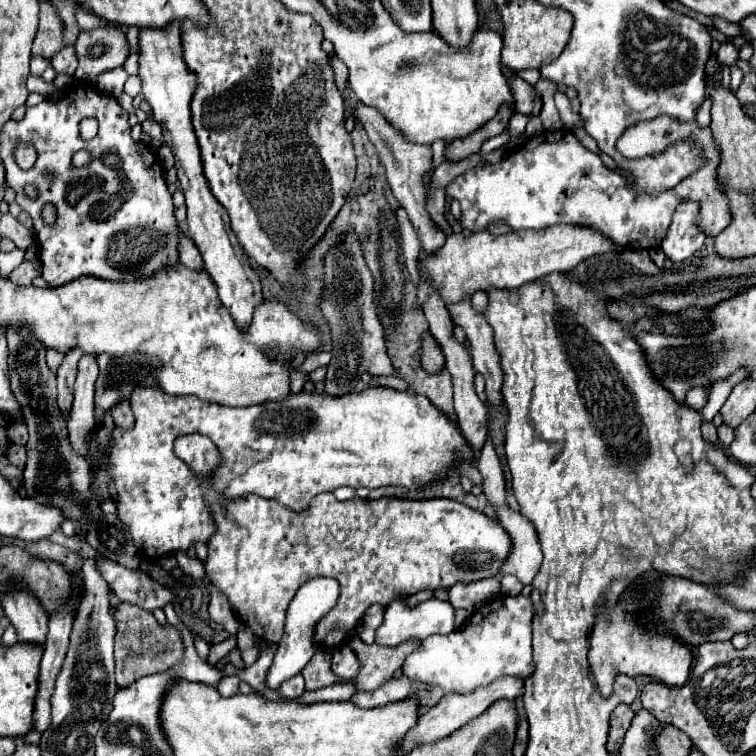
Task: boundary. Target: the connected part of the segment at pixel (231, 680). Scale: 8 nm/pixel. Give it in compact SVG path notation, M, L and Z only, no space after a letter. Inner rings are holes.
M230 675L230 677L222 679L216 689L218 689L222 695L234 695L234 693L238 693L238 683L240 683L240 679L238 679L236 675Z

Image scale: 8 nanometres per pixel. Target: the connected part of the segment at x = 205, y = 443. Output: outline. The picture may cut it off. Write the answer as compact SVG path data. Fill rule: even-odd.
M182 435L174 443L174 453L186 461L198 475L216 469L220 463L216 445L204 435Z

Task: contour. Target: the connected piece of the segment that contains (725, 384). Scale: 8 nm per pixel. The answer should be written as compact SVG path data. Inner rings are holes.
M740 367L738 371L734 371L730 377L722 379L722 381L716 381L712 387L710 387L710 399L708 399L708 405L702 409L702 417L706 421L712 421L714 415L720 411L720 407L724 405L724 401L728 399L732 387L736 383L740 383L742 379L746 379L750 375L750 369L748 367Z

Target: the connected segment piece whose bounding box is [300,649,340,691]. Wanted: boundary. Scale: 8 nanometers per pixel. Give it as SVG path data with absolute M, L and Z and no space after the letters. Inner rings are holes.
M318 649L300 673L306 679L306 691L316 691L316 689L340 683L330 669L330 651L326 649Z

